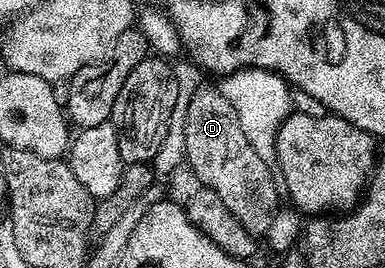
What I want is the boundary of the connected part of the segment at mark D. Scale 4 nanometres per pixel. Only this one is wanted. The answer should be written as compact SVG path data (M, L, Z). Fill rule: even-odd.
M199 85L195 91L189 95L189 100L185 104L185 121L183 122L183 132L185 133L185 163L189 168L195 170L195 175L199 178L198 182L202 186L213 189L221 201L225 201L225 209L249 229L249 233L256 237L266 236L276 222L275 210L279 207L279 195L281 199L281 187L271 176L272 164L253 149L249 137L241 129L239 114L229 105L229 101L219 92L218 86L204 87Z

